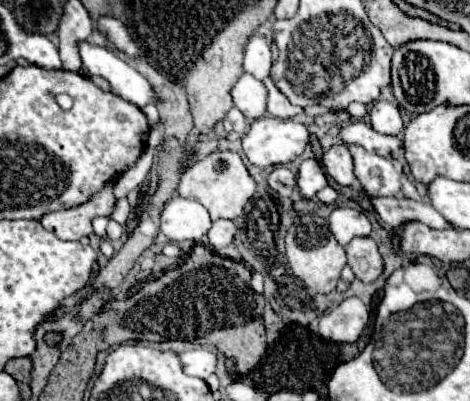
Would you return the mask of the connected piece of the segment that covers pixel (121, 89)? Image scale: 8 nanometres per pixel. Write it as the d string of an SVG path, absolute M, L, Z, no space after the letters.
M81 40L77 48L87 76L105 78L117 96L137 104L139 108L143 108L149 102L155 102L155 92L151 90L149 82L129 62L121 60L105 46L97 46L87 40Z

